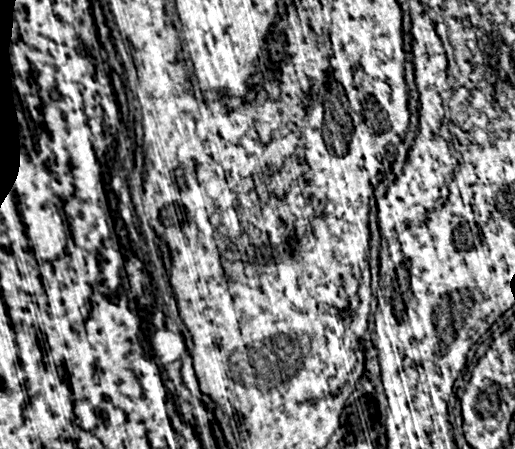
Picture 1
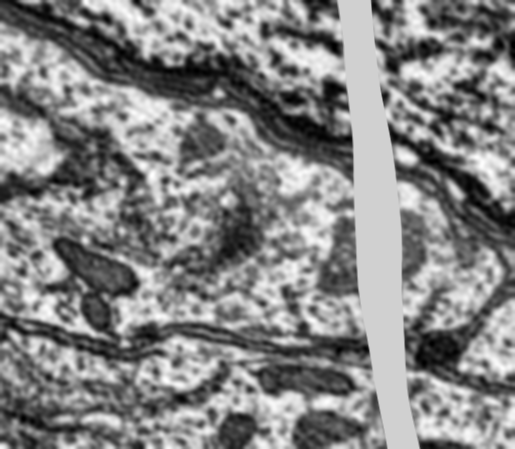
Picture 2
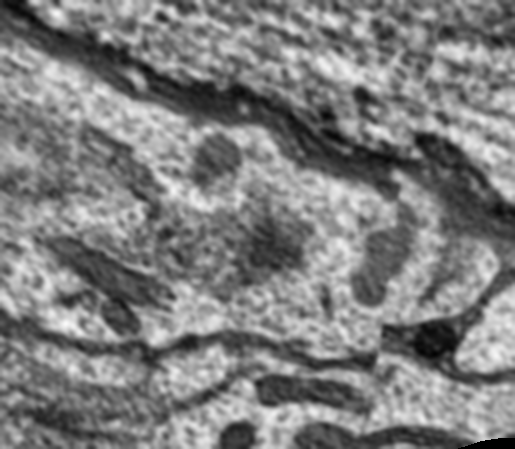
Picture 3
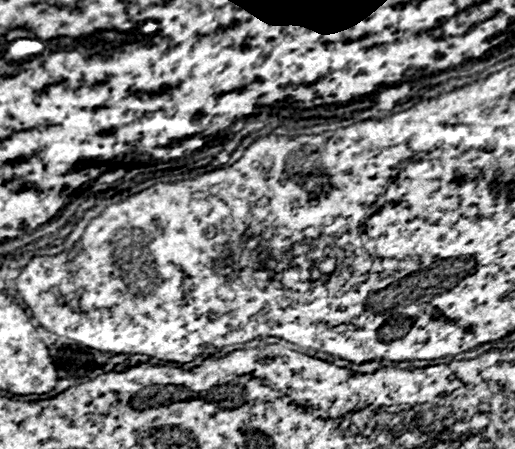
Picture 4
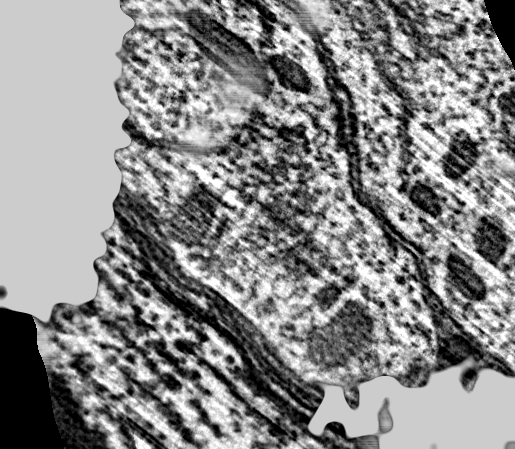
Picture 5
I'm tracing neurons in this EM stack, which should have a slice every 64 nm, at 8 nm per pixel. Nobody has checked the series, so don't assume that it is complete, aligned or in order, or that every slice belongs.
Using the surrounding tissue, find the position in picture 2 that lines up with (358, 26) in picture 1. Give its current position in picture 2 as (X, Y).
(31, 281)

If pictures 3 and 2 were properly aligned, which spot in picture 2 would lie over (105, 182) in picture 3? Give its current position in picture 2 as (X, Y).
(70, 169)

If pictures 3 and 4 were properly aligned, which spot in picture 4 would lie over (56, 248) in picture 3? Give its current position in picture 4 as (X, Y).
(456, 271)

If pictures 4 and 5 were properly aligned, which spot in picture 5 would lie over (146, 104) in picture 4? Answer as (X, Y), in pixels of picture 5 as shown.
(195, 396)

